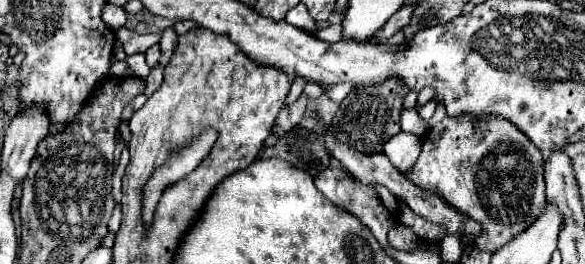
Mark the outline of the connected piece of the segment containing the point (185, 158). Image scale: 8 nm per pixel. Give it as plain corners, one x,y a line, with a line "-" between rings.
206,130
200,134
198,140
194,140
188,148
184,148
182,152
174,154
158,172
156,176
152,176
144,188
144,222
146,226
152,220
152,212
158,204
158,198
162,194
162,190
170,184
170,182
178,182
180,178
188,176
198,162
202,162
202,158
210,152
212,144
216,140
216,132
214,130

